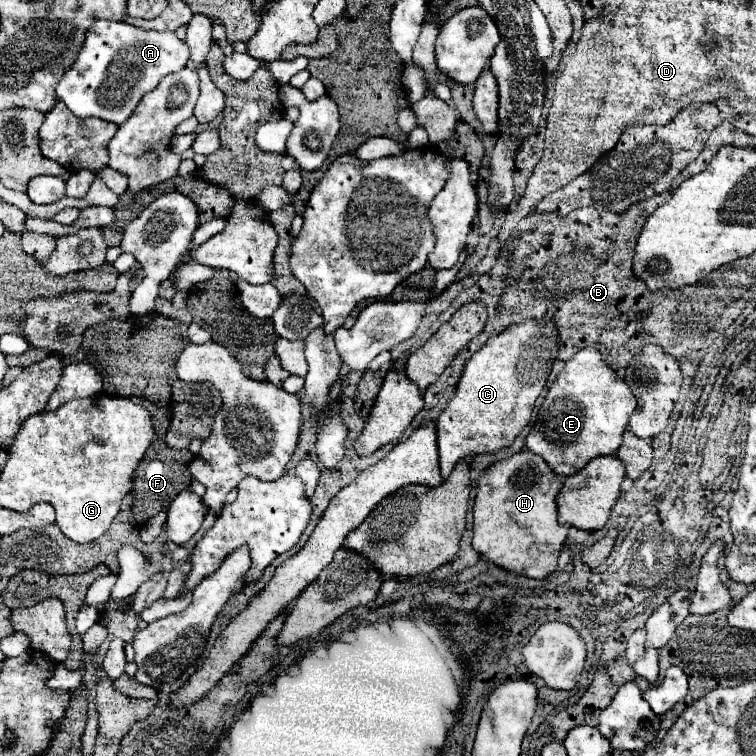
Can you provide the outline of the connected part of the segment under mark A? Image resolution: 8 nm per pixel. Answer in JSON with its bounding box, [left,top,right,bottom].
[56,20,190,124]

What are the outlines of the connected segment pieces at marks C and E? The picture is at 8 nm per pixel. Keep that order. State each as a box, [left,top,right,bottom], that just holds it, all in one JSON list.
[[436,320,558,478],[526,348,636,474]]

